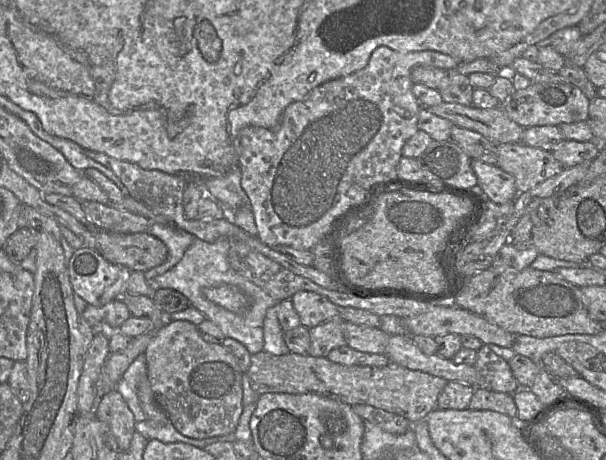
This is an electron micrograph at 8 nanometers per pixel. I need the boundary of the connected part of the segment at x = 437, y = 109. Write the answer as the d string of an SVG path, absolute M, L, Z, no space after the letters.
M443 101L427 109L454 125L480 133L496 145L522 143L524 128L511 120L501 106L477 108Z

